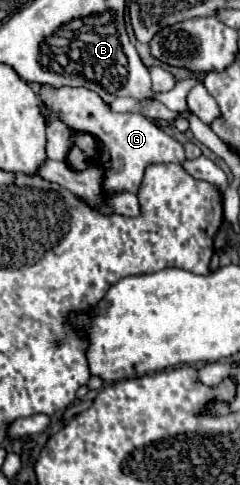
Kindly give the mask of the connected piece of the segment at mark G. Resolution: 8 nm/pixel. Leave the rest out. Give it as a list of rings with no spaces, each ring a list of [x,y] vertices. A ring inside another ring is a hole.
[[[40,87],[40,101],[70,129],[88,131],[108,147],[112,157],[112,167],[106,171],[104,179],[104,191],[108,193],[136,193],[144,177],[144,169],[150,163],[182,163],[186,159],[184,147],[176,139],[160,131],[152,121],[136,113],[114,113],[110,105],[100,99],[100,95],[84,87]]]

